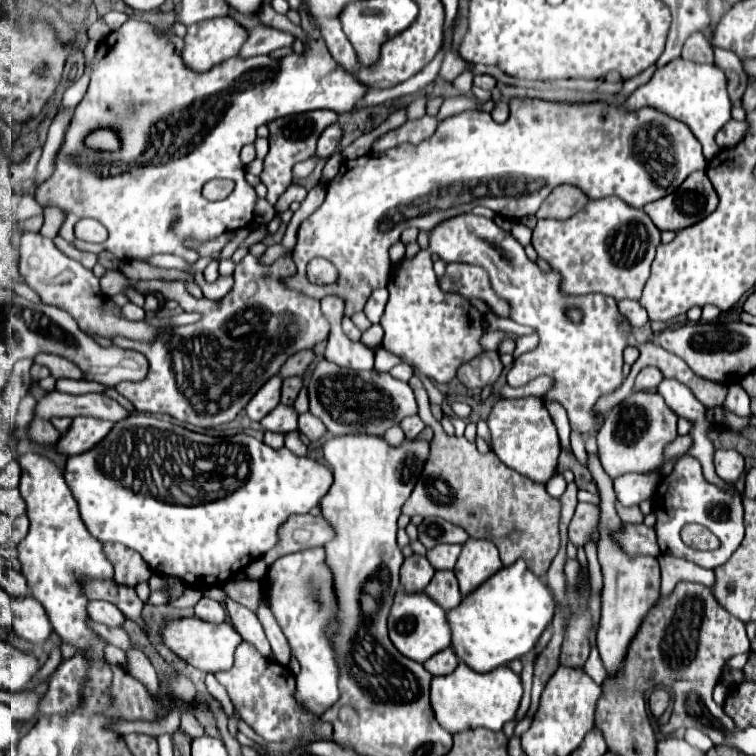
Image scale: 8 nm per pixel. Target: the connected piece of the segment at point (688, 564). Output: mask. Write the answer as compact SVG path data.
M660 555L660 569L662 569L662 587L660 587L660 595L668 597L674 587L680 581L696 581L696 583L704 583L706 587L714 587L714 571L704 569L692 561L686 559L678 559L672 555Z

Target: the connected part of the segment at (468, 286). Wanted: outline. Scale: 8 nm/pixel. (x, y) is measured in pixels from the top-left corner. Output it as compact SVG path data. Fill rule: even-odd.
M450 263L446 265L446 273L438 281L442 291L458 293L464 299L482 299L496 315L508 317L508 303L494 295L488 275L480 267L466 263Z

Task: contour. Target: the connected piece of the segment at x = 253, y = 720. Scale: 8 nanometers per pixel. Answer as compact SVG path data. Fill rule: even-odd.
M242 643L236 651L236 661L230 671L216 673L218 683L222 683L228 691L228 697L234 709L240 713L242 721L248 723L264 741L282 743L288 739L294 741L322 741L332 735L332 725L324 723L318 715L310 713L300 701L296 701L296 681L288 667L264 659L256 653L250 643ZM288 673L290 673L290 691L288 691Z

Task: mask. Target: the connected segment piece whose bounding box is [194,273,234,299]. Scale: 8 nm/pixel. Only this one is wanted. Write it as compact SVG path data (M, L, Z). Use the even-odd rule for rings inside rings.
M196 273L194 275L194 281L196 281L196 285L202 289L202 293L204 293L204 297L208 297L208 299L220 299L222 295L226 295L226 291L232 287L232 277L218 277L214 283L208 283L206 279L204 279L202 273Z

